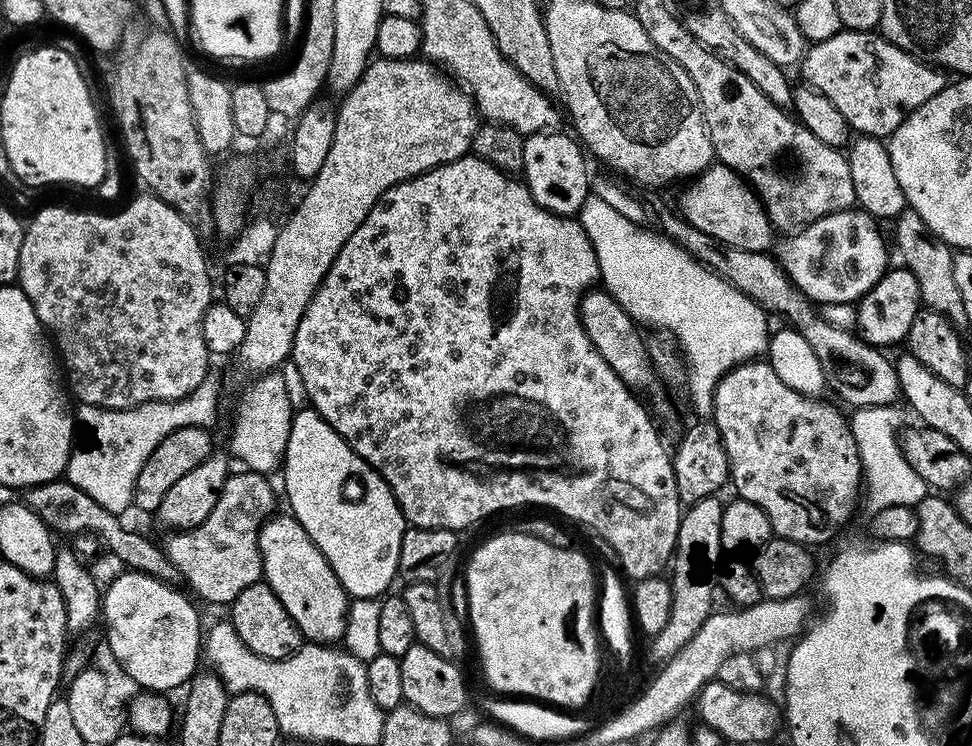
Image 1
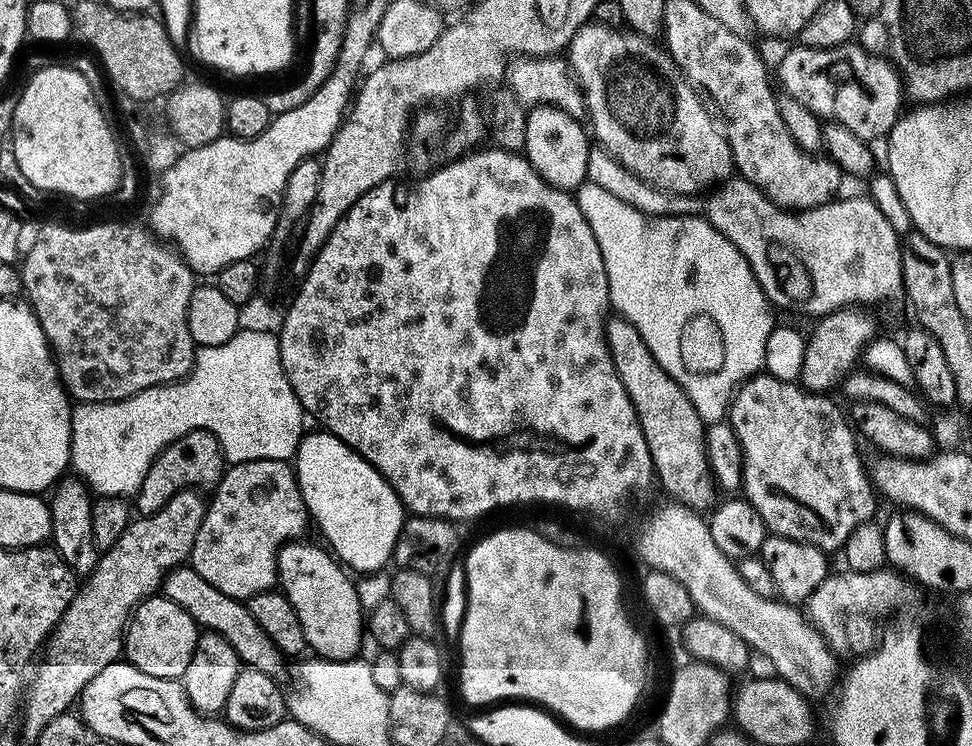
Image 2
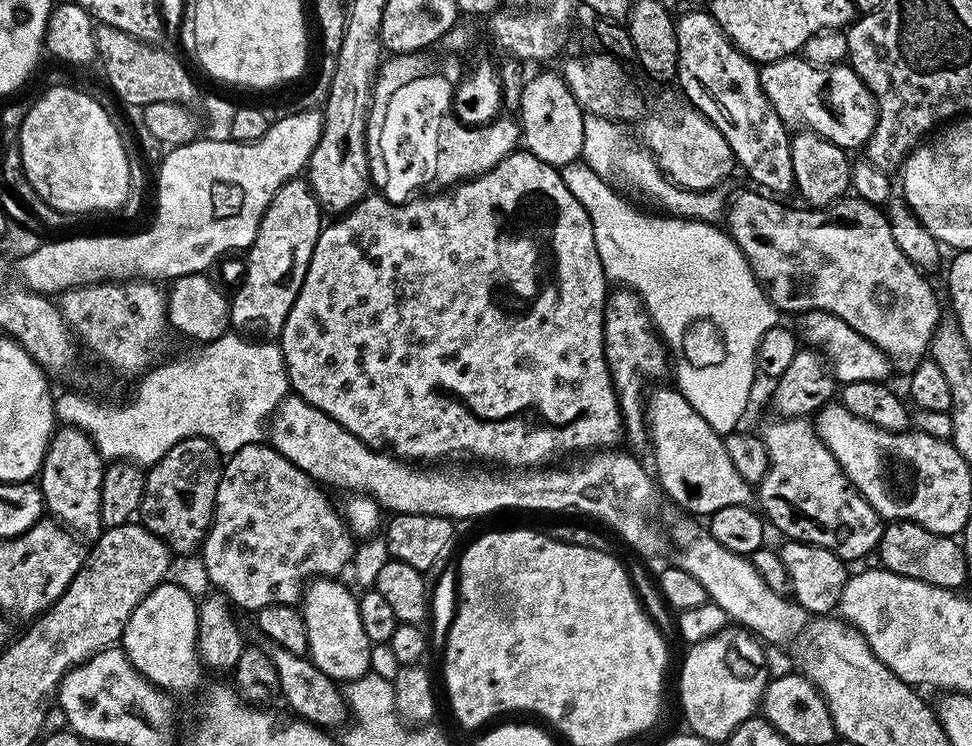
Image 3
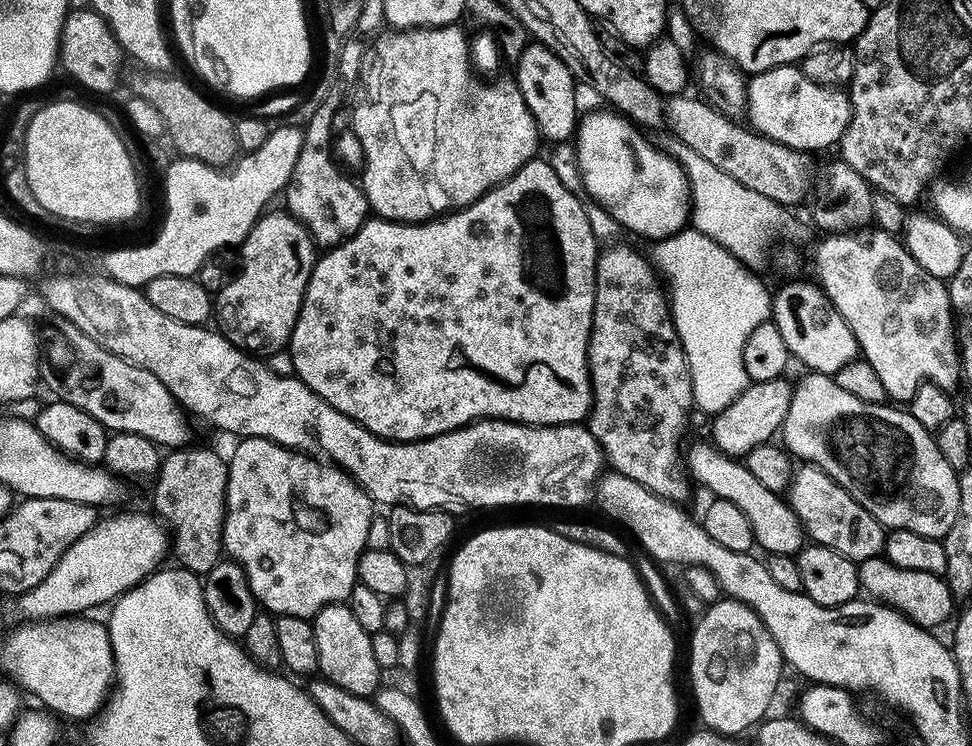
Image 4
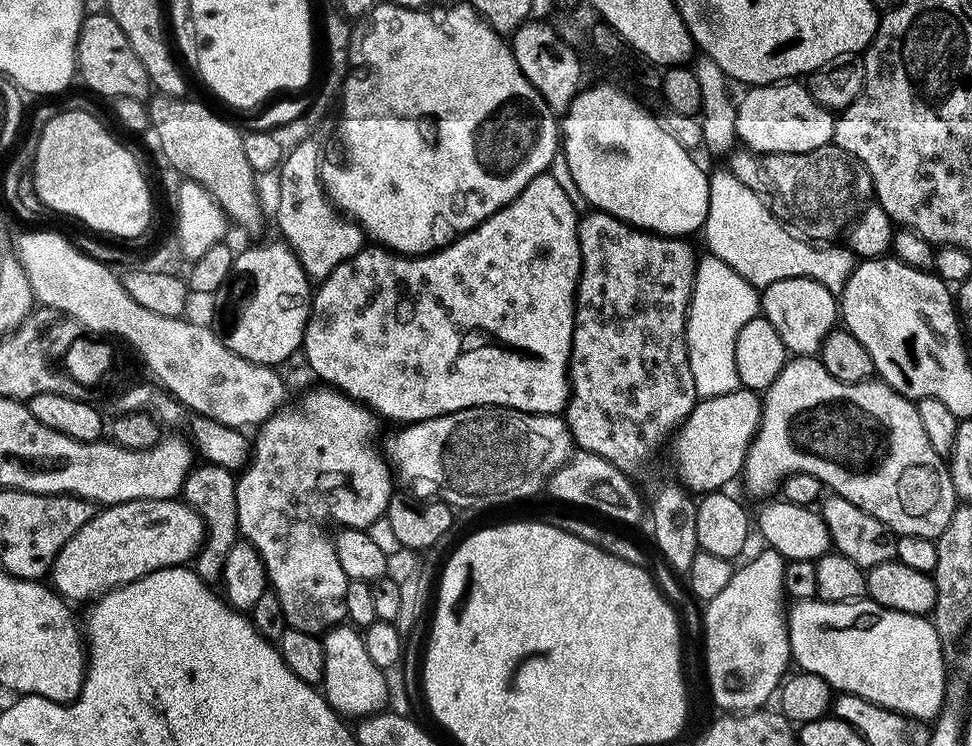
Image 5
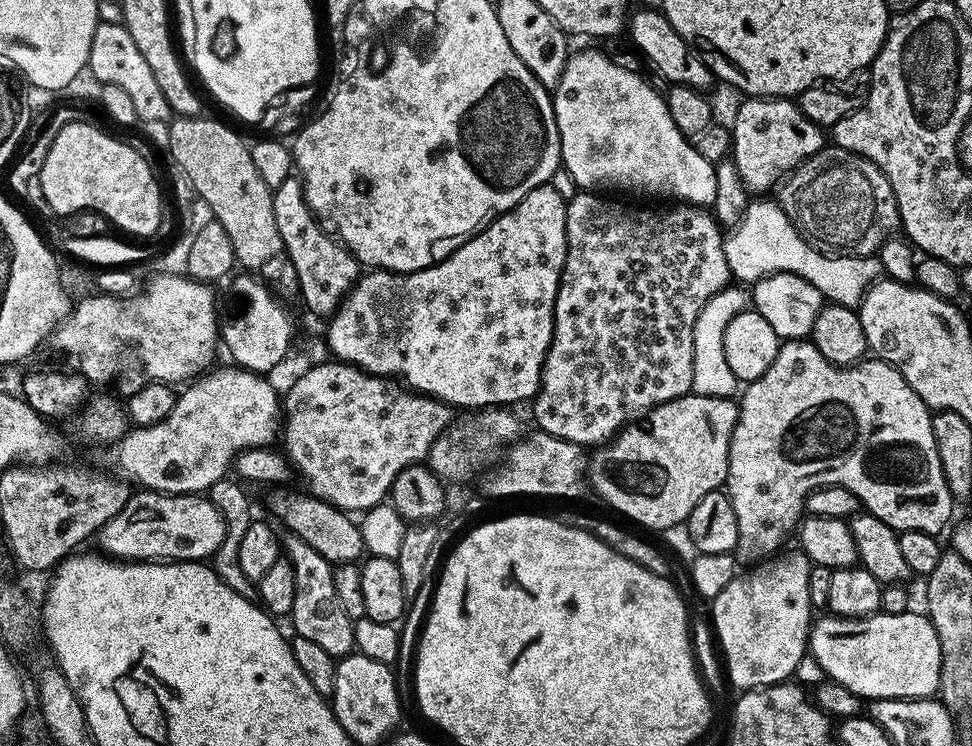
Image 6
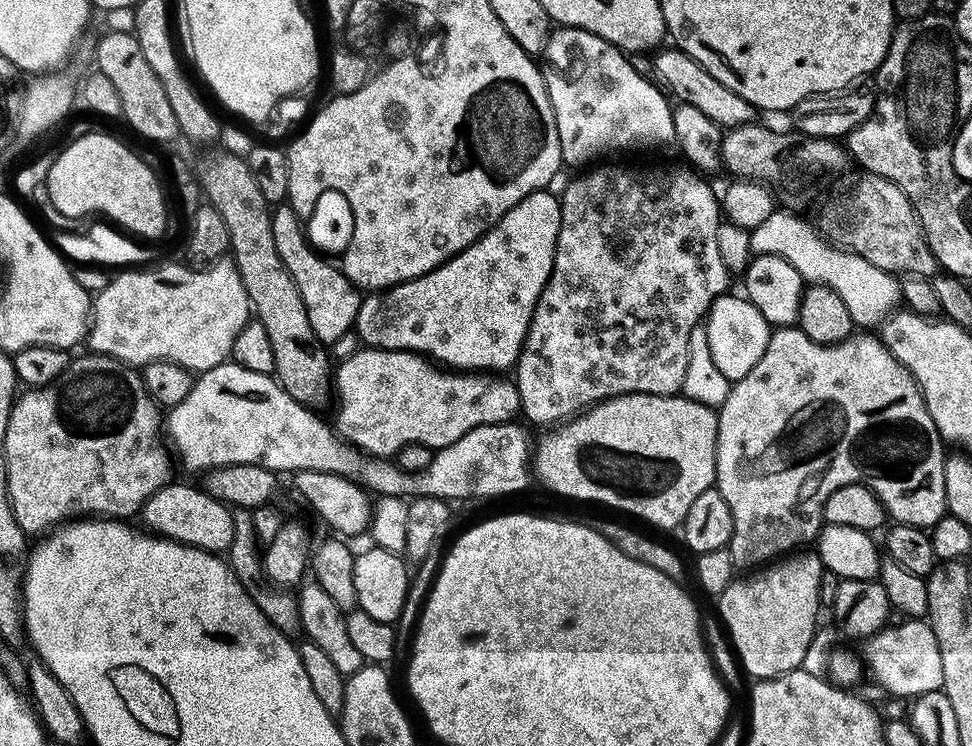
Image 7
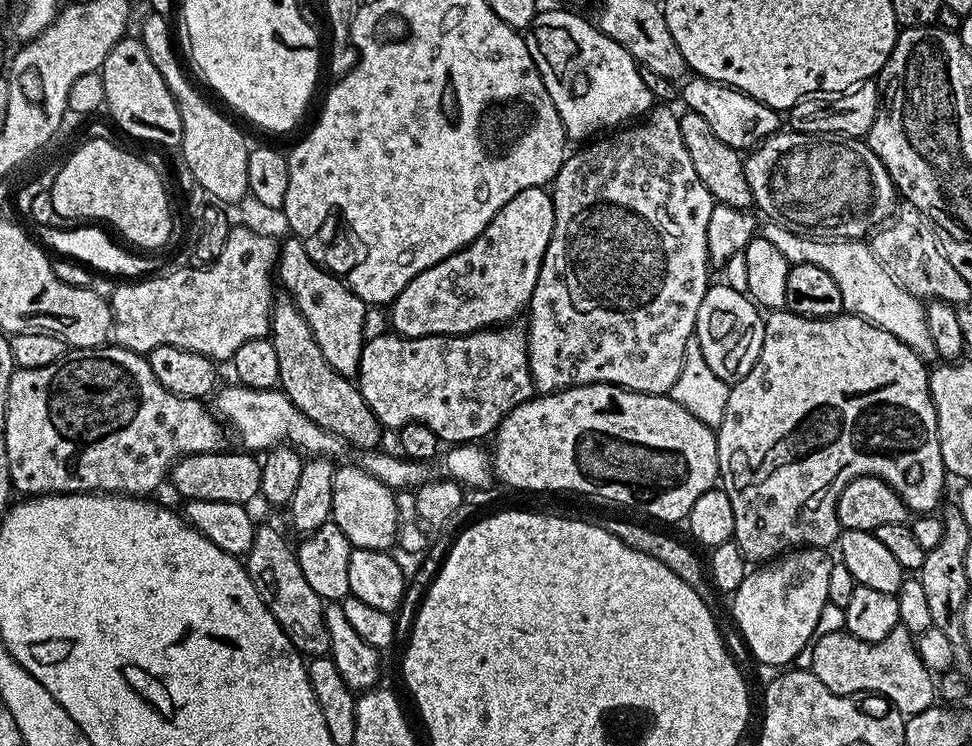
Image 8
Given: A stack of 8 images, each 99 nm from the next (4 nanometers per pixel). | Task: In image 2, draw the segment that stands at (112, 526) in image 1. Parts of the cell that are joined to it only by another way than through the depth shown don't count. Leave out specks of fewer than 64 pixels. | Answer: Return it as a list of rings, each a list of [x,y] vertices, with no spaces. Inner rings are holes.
[[[190,566],[172,569],[164,578],[162,592],[170,602],[182,606],[182,610],[186,610],[186,614],[190,614],[190,618],[201,629],[216,632],[226,638],[226,642],[234,646],[247,667],[275,678],[282,677],[286,657],[278,650],[278,646],[274,646],[274,642],[270,642],[270,638],[266,638],[258,622],[254,622],[245,601],[230,598],[222,594],[222,590],[214,590],[214,586],[210,586],[210,582],[206,582],[206,578],[202,578],[202,574],[198,574]]]

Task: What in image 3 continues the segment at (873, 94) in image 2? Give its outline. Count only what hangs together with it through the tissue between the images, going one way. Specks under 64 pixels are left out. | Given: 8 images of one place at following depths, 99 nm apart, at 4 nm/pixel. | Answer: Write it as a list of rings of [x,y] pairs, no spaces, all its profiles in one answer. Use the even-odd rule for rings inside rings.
[[[803,55],[783,56],[760,68],[760,81],[770,106],[785,125],[822,134],[822,138],[845,150],[867,145],[876,125],[876,99],[847,63],[819,68],[806,62]]]

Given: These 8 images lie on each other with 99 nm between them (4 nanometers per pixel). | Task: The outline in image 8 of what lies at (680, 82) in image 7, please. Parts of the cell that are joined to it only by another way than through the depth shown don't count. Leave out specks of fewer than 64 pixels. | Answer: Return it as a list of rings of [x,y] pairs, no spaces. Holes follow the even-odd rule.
[[[695,74],[689,75],[683,81],[682,87],[685,104],[683,107],[700,115],[710,125],[710,130],[714,130],[714,135],[726,142],[726,146],[737,150],[751,150],[765,136],[781,131],[782,116],[777,109],[750,98],[737,88],[730,88],[726,84],[719,84],[716,80],[707,80],[706,77]]]

